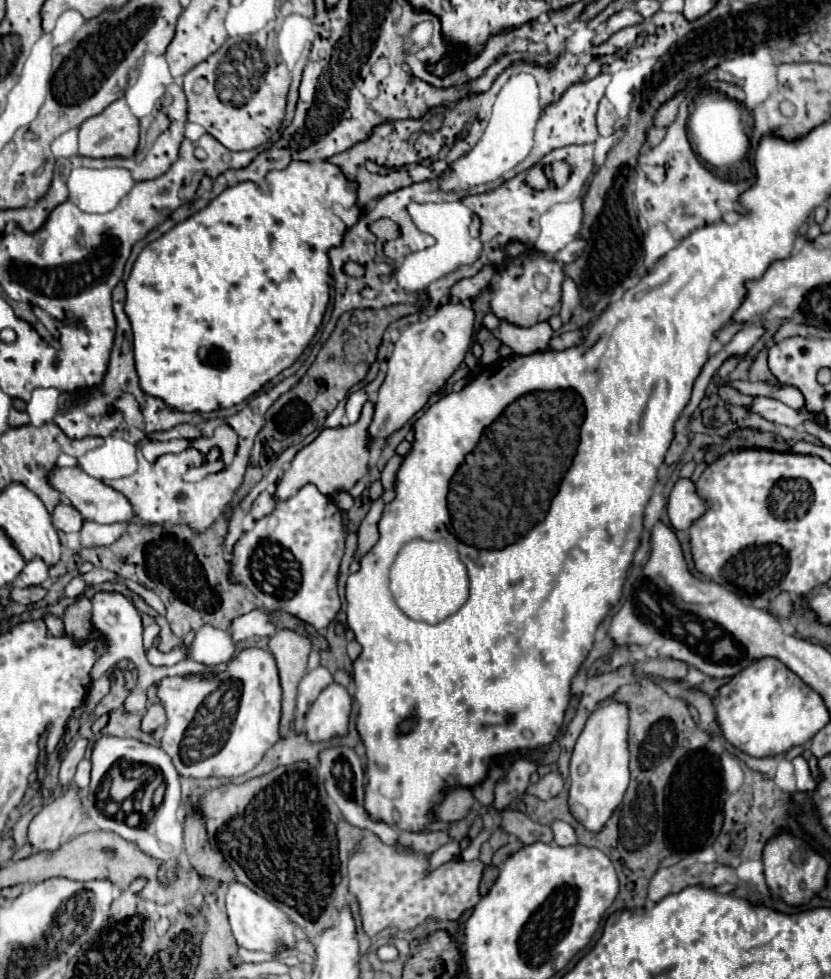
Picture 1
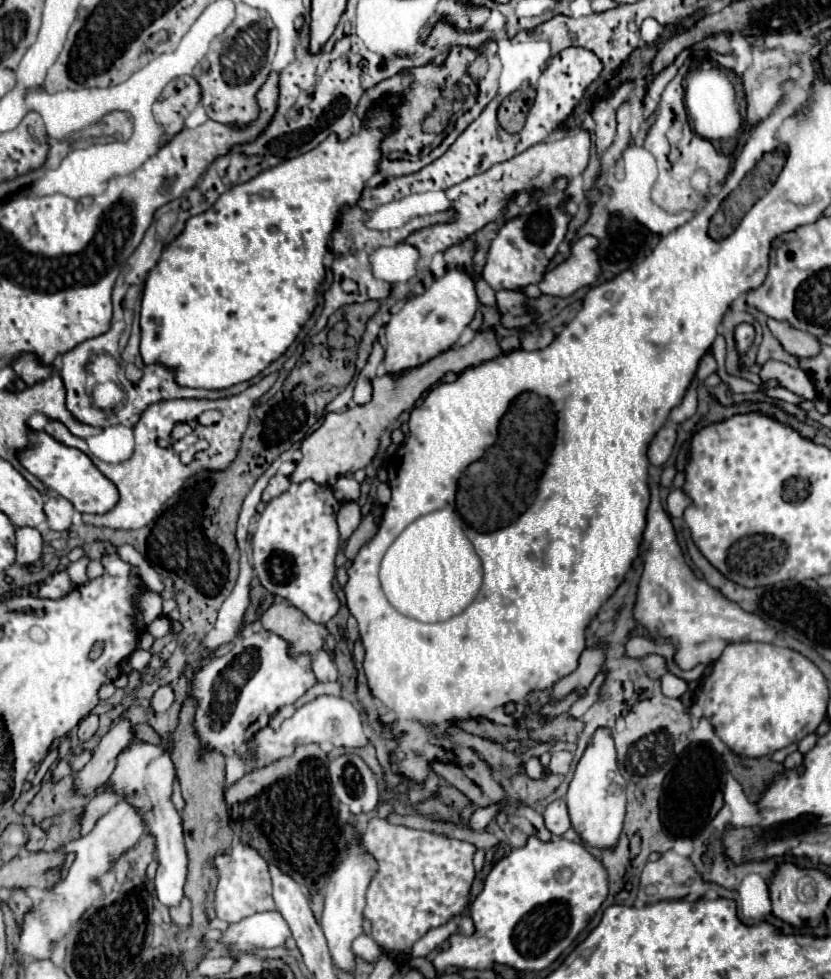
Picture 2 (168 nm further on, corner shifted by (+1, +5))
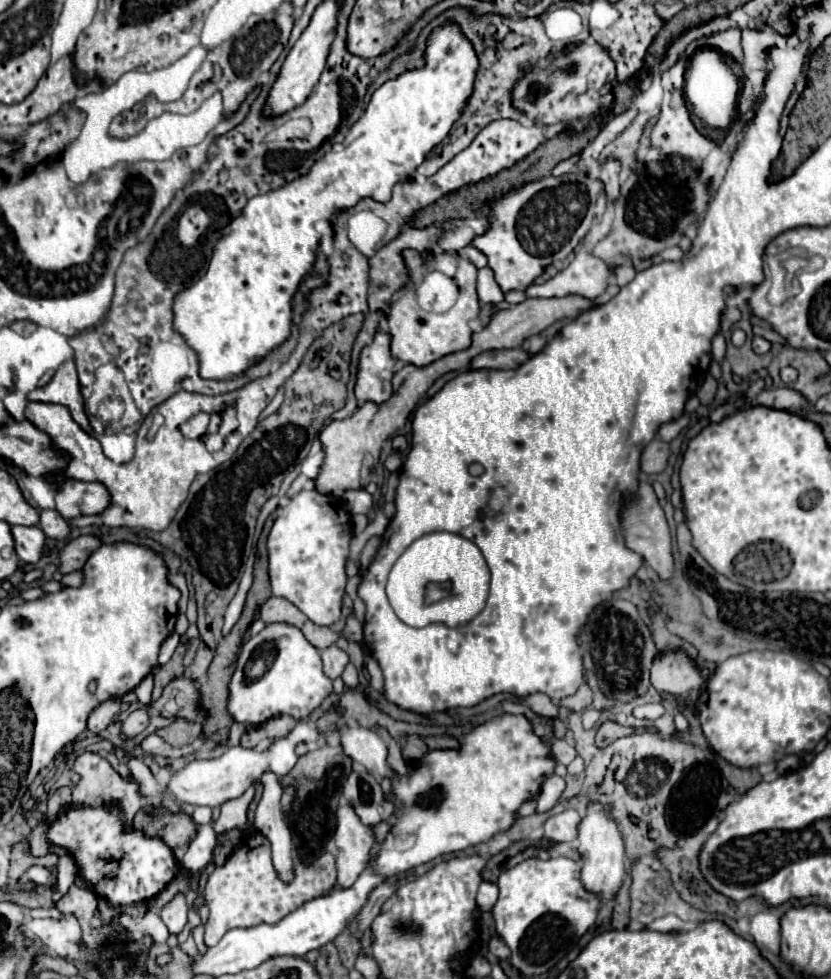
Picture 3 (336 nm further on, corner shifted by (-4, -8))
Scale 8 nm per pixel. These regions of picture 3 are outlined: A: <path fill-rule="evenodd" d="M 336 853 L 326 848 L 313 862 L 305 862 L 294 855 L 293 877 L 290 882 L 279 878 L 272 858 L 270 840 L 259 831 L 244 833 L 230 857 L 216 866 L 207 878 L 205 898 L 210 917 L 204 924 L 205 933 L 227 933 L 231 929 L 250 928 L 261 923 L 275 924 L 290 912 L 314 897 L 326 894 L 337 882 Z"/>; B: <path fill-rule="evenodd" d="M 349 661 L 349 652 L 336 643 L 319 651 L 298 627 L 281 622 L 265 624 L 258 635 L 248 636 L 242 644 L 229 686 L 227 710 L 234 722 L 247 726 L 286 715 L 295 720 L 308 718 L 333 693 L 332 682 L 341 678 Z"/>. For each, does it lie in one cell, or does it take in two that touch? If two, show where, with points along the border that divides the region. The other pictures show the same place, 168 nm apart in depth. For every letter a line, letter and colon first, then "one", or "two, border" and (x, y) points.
A: one
B: two, border (320, 651), (322, 670), (332, 680)

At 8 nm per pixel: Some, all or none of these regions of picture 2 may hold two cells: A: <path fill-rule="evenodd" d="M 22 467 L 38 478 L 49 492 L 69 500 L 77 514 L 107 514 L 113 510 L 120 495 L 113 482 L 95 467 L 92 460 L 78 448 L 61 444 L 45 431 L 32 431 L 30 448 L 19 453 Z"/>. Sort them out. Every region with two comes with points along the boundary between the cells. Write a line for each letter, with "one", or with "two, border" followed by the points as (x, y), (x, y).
A: one

